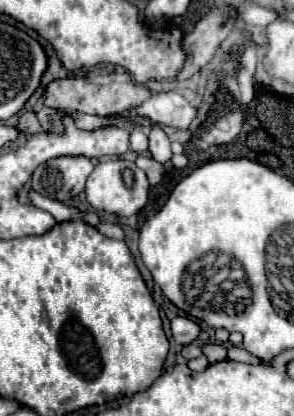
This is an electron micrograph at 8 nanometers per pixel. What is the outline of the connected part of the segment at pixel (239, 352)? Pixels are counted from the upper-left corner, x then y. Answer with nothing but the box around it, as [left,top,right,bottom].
[226,345,260,363]

